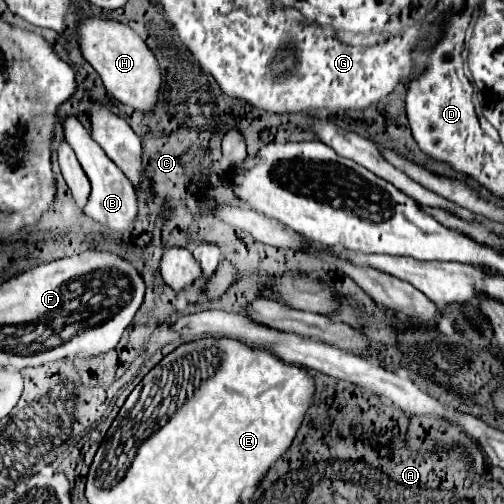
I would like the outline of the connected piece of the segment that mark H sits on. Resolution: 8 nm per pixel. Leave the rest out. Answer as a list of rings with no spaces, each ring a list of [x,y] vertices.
[[[100,17],[82,19],[76,31],[82,55],[102,77],[106,91],[120,103],[140,111],[152,111],[160,91],[160,67],[148,45],[128,25]]]

